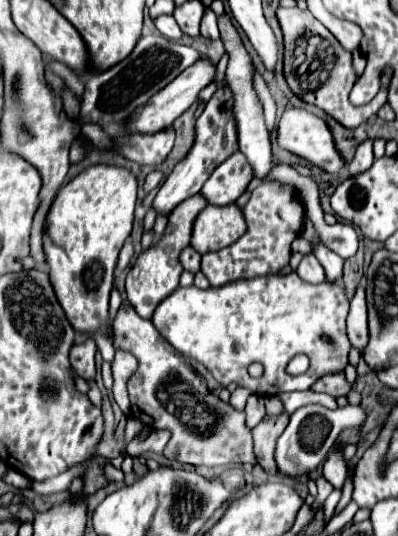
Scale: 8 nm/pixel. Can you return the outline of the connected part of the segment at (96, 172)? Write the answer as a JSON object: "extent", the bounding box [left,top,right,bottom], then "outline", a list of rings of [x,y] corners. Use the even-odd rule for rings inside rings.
{"extent":[43,164,137,334],"outline":[[[97,164],[65,184],[47,212],[43,252],[49,266],[49,280],[67,320],[83,334],[95,330],[107,334],[109,330],[113,270],[119,250],[131,234],[135,200],[137,180],[129,170]]]}

